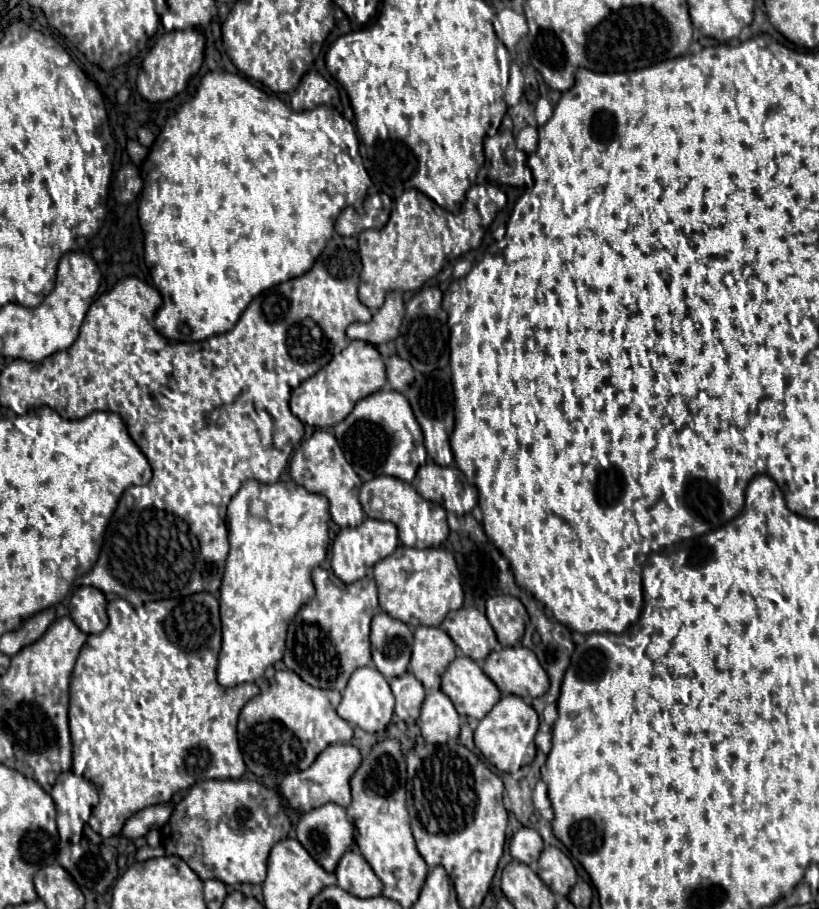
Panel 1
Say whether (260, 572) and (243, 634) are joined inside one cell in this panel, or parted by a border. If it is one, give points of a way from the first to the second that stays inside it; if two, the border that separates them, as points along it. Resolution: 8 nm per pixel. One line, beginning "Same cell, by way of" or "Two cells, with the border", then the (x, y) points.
Same cell, by way of (257, 591), (251, 624)

